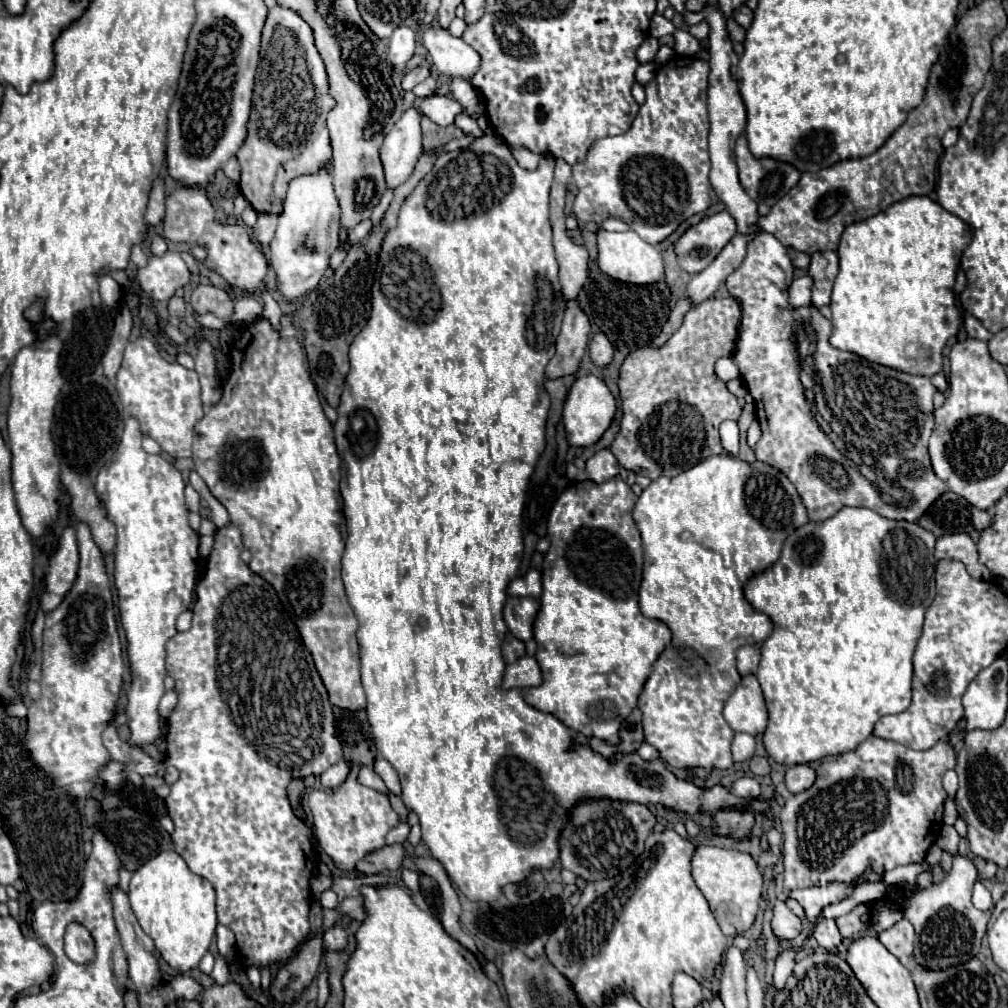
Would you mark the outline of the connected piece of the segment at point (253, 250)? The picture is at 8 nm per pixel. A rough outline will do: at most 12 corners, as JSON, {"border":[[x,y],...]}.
{"border":[[203,189],[165,201],[163,237],[207,247],[205,265],[261,291],[267,261],[243,225],[219,225]]}

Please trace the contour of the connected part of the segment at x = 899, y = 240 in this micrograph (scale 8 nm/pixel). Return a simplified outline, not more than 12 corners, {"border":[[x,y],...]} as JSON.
{"border":[[927,195],[845,227],[831,345],[943,367],[969,227]]}

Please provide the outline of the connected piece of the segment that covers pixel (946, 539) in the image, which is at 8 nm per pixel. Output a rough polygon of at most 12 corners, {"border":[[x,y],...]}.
{"border":[[967,533],[937,539],[935,559],[961,561],[969,575],[989,581],[993,575],[979,565],[977,545]]}

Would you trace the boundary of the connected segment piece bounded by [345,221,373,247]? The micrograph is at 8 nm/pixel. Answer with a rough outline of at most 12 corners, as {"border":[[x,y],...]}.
{"border":[[363,221],[349,231],[345,243],[355,247],[373,227]]}

